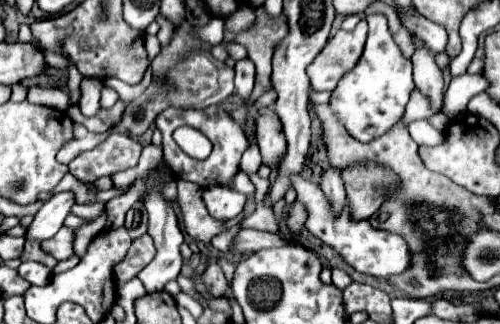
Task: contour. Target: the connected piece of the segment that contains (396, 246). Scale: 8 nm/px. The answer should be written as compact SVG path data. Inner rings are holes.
M292 174L290 180L294 190L298 192L298 200L304 202L310 212L306 220L306 230L310 230L310 234L320 238L324 244L332 246L350 266L354 266L354 270L378 278L390 278L410 268L410 250L400 234L372 228L368 220L354 220L350 216L348 204L342 208L342 212L334 212L332 202L328 202L328 198L322 194L320 184L308 182L300 174Z

